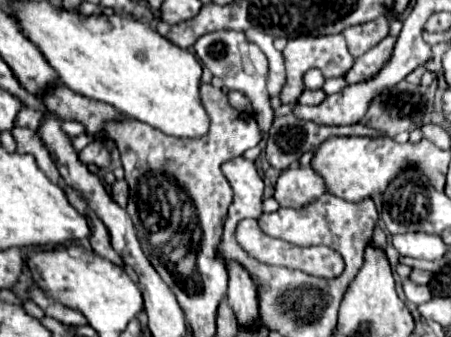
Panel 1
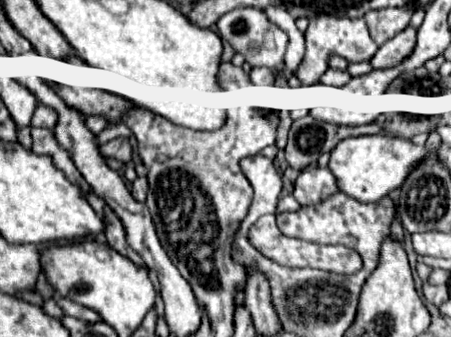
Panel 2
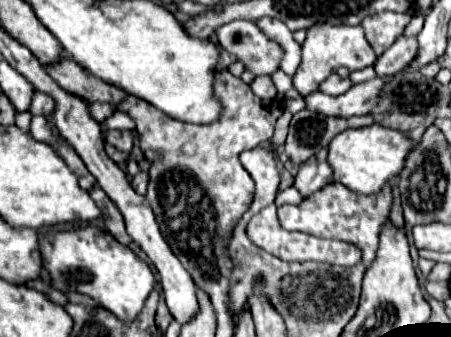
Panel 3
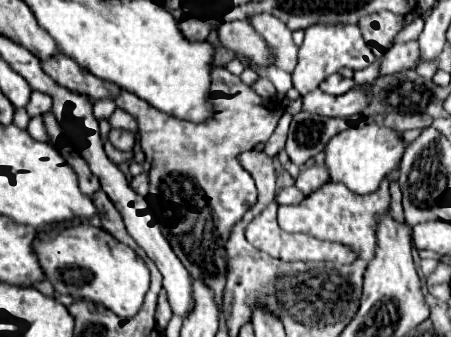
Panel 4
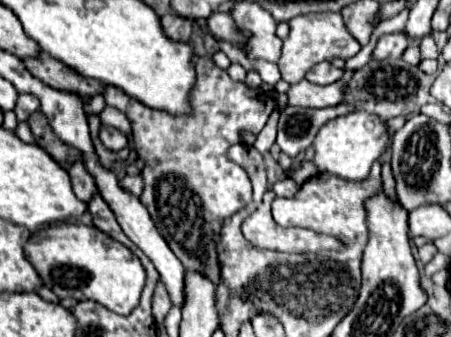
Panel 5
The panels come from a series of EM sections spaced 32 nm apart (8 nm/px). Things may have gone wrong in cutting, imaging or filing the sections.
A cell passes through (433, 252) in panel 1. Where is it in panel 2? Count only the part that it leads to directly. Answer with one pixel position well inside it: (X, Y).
(447, 246)

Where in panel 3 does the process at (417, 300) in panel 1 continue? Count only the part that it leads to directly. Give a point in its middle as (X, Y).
(440, 291)

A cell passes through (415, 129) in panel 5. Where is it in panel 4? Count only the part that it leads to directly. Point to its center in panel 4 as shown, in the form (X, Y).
(429, 179)

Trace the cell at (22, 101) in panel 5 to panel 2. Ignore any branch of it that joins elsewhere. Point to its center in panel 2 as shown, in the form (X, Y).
(44, 117)

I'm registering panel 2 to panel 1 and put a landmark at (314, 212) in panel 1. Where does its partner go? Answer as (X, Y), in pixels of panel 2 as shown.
(332, 211)

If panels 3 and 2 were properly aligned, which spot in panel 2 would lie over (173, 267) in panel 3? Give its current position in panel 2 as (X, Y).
(172, 275)

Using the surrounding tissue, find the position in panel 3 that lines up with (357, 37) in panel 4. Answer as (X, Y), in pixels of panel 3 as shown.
(357, 37)

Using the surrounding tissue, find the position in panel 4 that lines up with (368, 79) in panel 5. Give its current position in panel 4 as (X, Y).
(380, 91)

